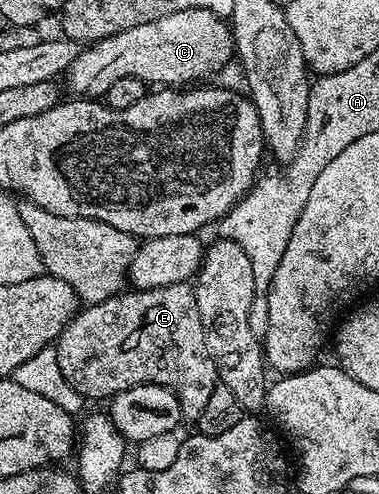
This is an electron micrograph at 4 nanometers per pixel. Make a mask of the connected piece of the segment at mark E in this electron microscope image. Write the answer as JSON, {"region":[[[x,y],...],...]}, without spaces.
{"region":[[[174,283],[168,287],[154,287],[152,291],[142,289],[131,289],[131,292],[129,291],[114,295],[112,299],[84,306],[72,319],[71,324],[59,334],[54,349],[57,353],[57,365],[61,365],[61,373],[65,377],[65,381],[69,381],[69,385],[73,385],[73,389],[77,389],[77,393],[81,393],[84,400],[87,401],[91,401],[91,399],[104,399],[104,401],[107,401],[114,397],[118,391],[124,391],[130,387],[145,385],[146,383],[156,383],[158,387],[168,387],[178,397],[184,420],[199,420],[210,395],[213,393],[213,389],[217,386],[217,376],[215,374],[215,362],[207,348],[207,334],[203,328],[201,313],[197,313],[197,297],[195,296],[194,286],[191,283]]]}

